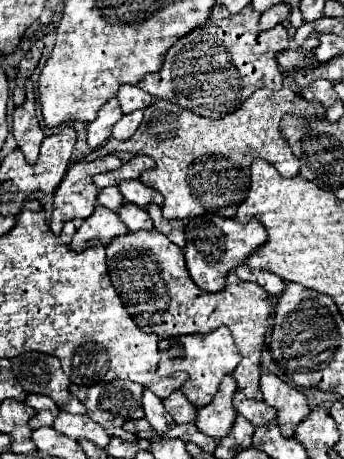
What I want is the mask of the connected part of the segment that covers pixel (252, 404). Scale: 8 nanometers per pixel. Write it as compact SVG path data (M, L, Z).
M242 392L234 394L234 408L236 408L238 414L246 416L254 426L268 424L268 422L272 422L276 418L276 410L266 406L266 402L262 402L262 400L248 400Z

